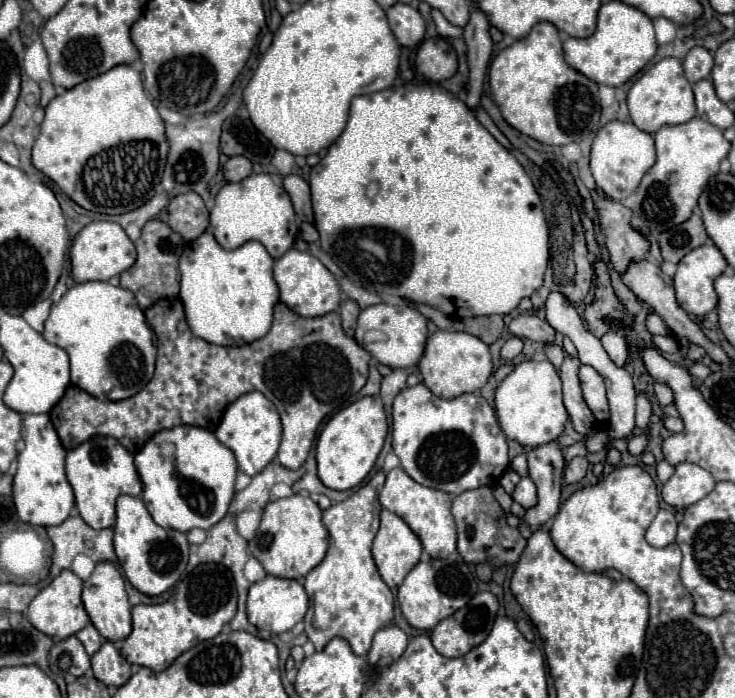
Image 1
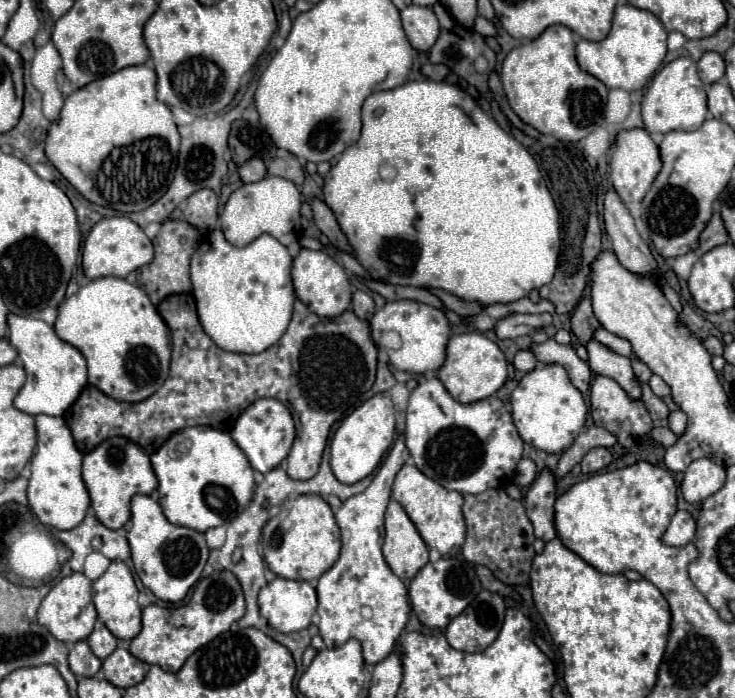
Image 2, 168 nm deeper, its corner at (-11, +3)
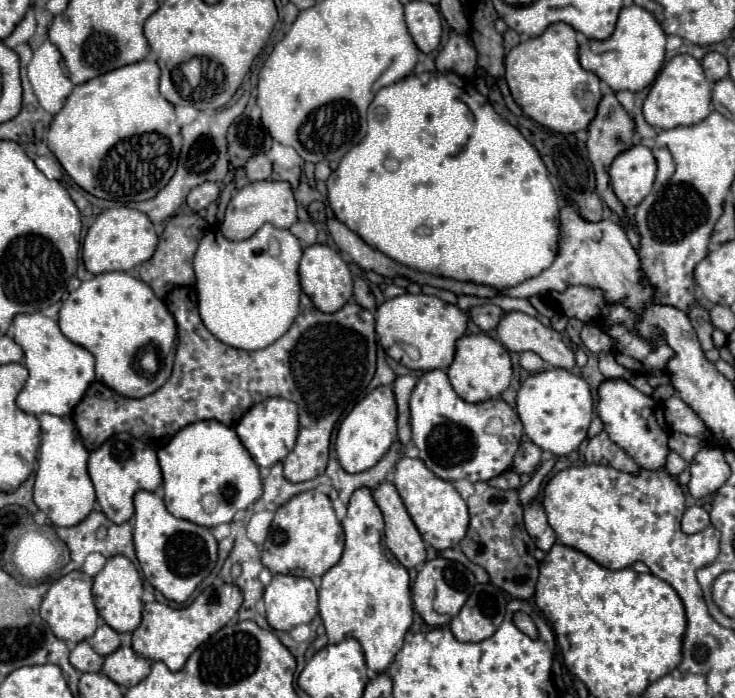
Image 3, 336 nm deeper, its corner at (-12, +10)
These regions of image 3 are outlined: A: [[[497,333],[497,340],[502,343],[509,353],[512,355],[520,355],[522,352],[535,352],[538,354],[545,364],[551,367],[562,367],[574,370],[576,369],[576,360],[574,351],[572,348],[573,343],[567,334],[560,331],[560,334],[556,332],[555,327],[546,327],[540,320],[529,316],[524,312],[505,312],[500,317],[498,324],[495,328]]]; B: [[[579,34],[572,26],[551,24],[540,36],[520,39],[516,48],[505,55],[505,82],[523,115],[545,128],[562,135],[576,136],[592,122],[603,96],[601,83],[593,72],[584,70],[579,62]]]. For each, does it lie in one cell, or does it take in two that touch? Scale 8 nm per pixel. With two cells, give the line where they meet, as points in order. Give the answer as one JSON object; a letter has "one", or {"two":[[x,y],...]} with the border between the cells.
{"A":"one","B":"one"}

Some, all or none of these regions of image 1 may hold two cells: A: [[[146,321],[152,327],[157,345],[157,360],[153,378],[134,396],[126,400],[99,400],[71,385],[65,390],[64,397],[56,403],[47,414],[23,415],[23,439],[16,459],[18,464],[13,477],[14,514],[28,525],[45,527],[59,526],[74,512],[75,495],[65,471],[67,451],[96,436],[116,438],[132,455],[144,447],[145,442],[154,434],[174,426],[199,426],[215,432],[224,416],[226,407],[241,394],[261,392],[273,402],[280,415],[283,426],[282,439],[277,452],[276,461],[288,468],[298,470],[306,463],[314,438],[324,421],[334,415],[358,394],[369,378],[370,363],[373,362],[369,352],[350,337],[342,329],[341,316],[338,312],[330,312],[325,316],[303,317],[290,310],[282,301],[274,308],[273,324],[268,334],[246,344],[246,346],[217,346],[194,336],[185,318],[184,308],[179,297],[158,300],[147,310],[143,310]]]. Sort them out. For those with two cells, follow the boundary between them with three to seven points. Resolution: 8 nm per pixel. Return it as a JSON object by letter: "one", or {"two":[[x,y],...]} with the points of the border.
{"A":{"two":[[49,413],[50,421],[57,433],[60,444],[66,451]]}}

